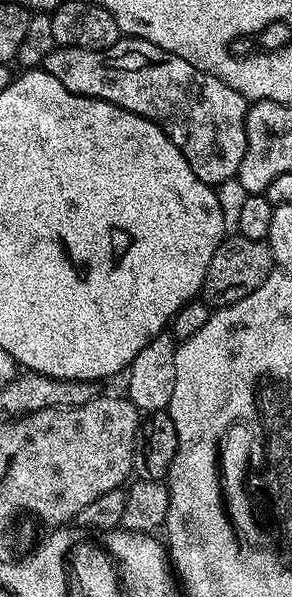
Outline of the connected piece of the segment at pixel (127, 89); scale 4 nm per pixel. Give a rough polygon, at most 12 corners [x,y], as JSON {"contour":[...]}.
{"contour":[[148,40],[56,46],[65,90],[152,120],[216,186],[249,102]]}

